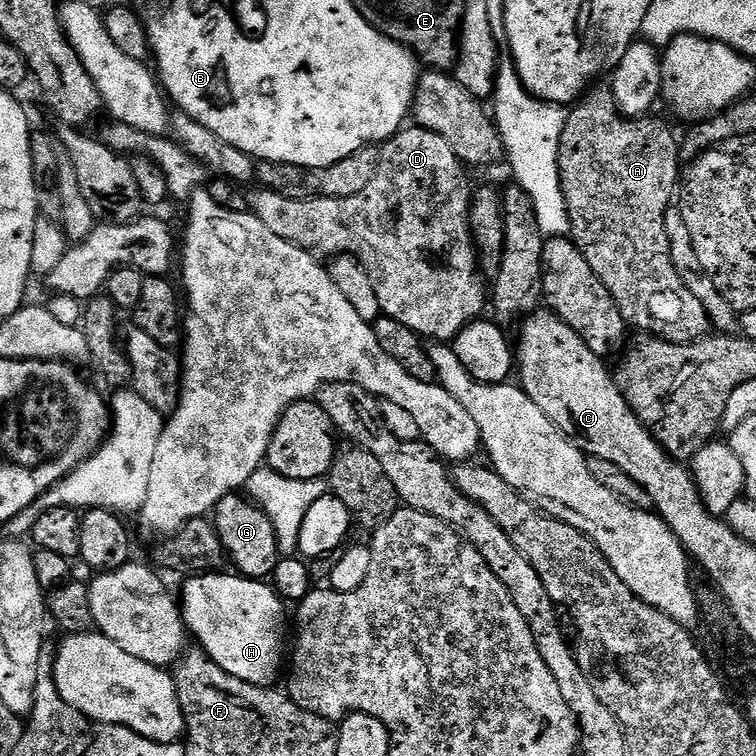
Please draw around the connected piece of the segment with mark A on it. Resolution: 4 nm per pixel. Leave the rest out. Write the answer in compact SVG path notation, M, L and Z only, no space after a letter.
M604 100L577 103L571 109L573 112L567 113L564 129L560 132L556 166L560 172L560 192L564 195L564 207L568 212L571 239L584 255L588 269L624 319L625 325L632 327L633 324L644 331L641 333L651 334L671 344L694 344L707 333L704 331L708 328L708 318L700 305L684 300L679 286L668 273L670 264L662 243L666 211L664 144L651 119L621 118L615 107Z

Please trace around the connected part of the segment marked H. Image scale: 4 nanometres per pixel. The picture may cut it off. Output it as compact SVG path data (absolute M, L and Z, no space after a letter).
M196 574L184 584L184 604L182 600L182 621L185 629L201 644L203 655L217 664L228 676L241 680L243 684L268 686L276 675L281 675L280 643L284 640L284 608L281 600L267 583L250 580L239 574Z

